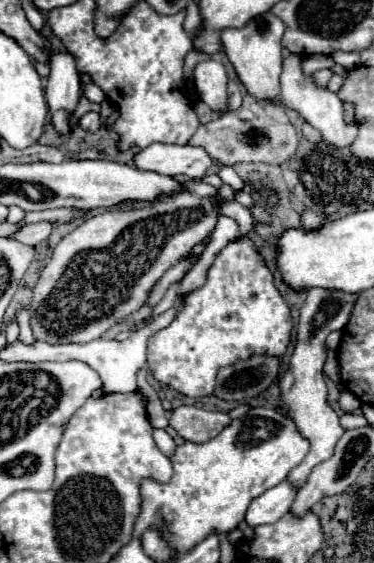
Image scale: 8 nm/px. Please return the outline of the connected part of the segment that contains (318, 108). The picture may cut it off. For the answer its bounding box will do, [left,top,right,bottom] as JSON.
[273,55,357,147]

